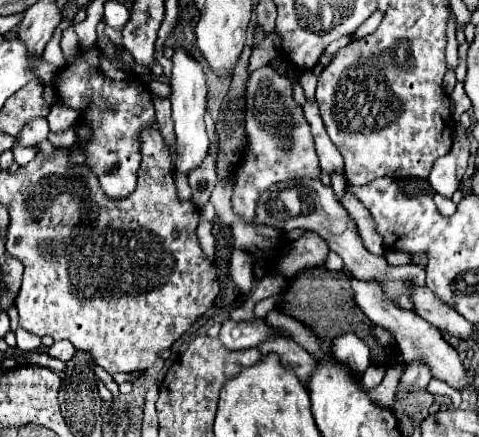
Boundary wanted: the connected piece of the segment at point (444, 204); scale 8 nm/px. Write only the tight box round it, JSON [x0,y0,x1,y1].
[434,194,456,216]

